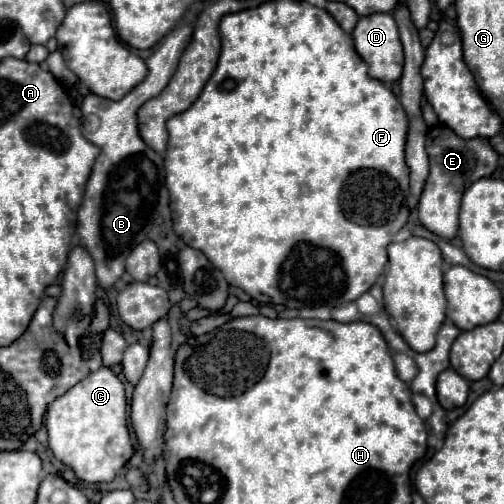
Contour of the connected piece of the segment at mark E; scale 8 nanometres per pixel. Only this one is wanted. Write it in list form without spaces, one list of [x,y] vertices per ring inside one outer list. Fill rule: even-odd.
[[[427,136],[427,154],[431,172],[419,198],[419,220],[427,230],[451,240],[459,230],[459,206],[463,190],[475,180],[491,176],[497,168],[499,154],[491,148],[487,138],[463,140],[459,136]]]

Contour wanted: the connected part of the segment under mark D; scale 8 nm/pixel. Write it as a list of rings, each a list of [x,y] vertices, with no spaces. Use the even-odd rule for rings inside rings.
[[[377,12],[359,18],[355,30],[353,30],[353,40],[359,56],[369,64],[369,76],[381,80],[381,82],[395,82],[403,74],[403,44],[399,40],[399,30],[395,24],[393,14],[387,12]]]

